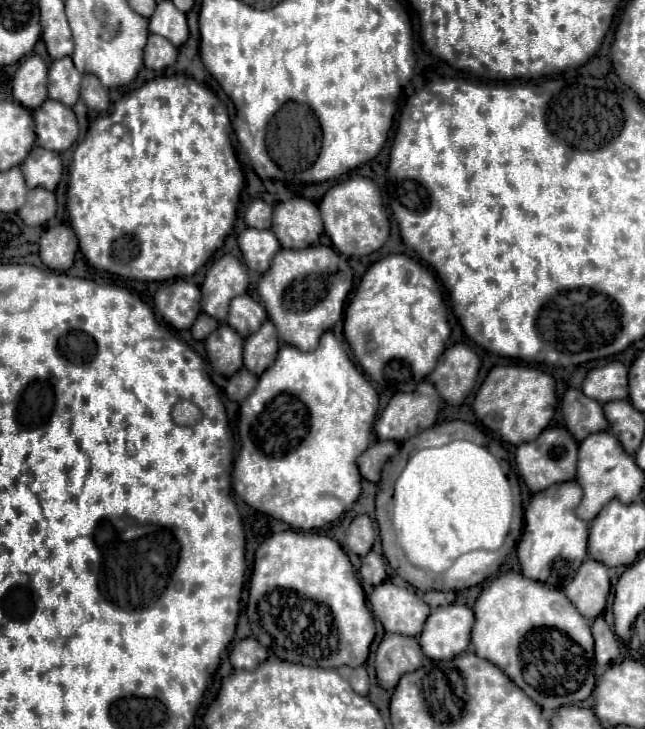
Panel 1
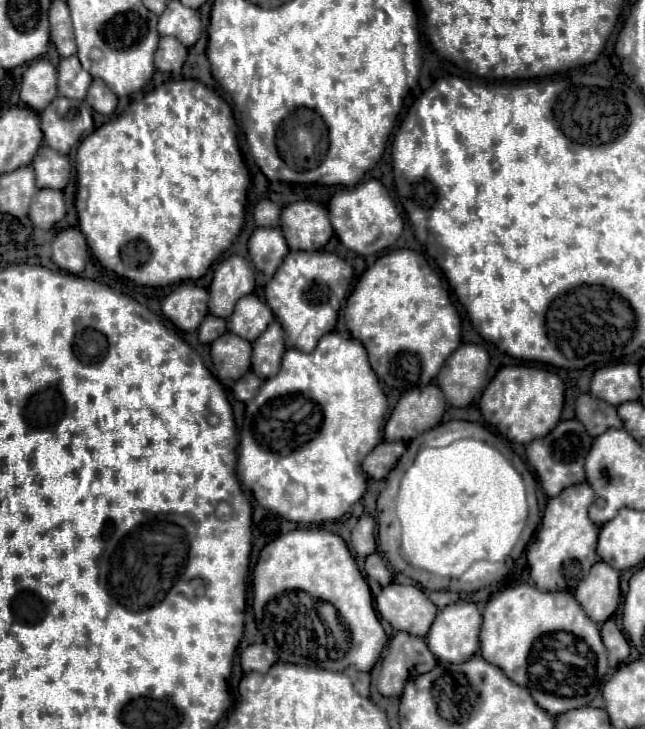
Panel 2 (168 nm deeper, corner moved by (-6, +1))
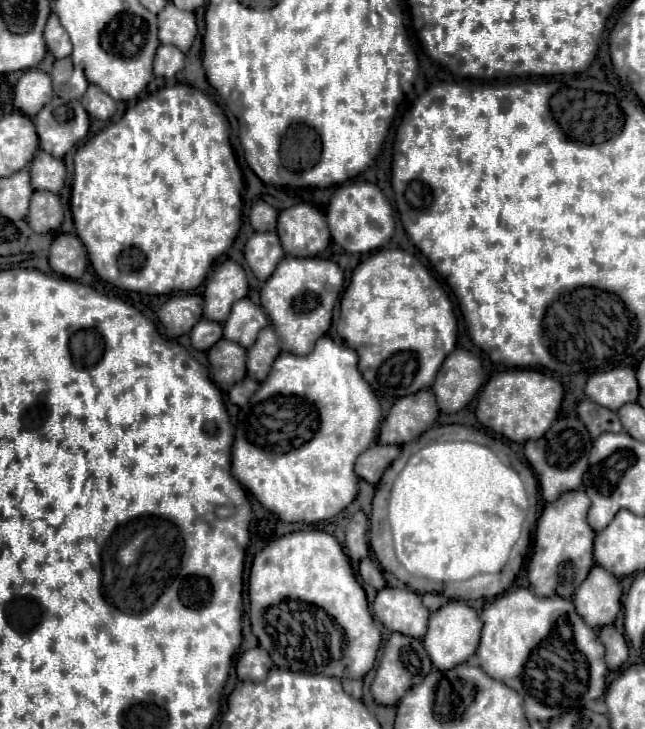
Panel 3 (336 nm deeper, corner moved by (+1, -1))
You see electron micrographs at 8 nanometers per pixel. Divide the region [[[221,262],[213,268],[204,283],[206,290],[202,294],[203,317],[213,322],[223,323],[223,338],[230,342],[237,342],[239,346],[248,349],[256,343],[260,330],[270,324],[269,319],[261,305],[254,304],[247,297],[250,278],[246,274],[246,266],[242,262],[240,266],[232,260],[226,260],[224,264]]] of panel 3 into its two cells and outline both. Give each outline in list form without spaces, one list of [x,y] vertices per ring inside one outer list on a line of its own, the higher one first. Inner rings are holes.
[[[232,260],[222,261],[213,268],[205,281],[203,297],[203,317],[213,322],[223,323],[229,317],[232,305],[247,297],[250,278],[246,266]]]
[[[249,297],[241,298],[232,305],[228,319],[223,322],[223,338],[248,349],[256,343],[260,330],[269,324],[261,305],[254,304]]]

